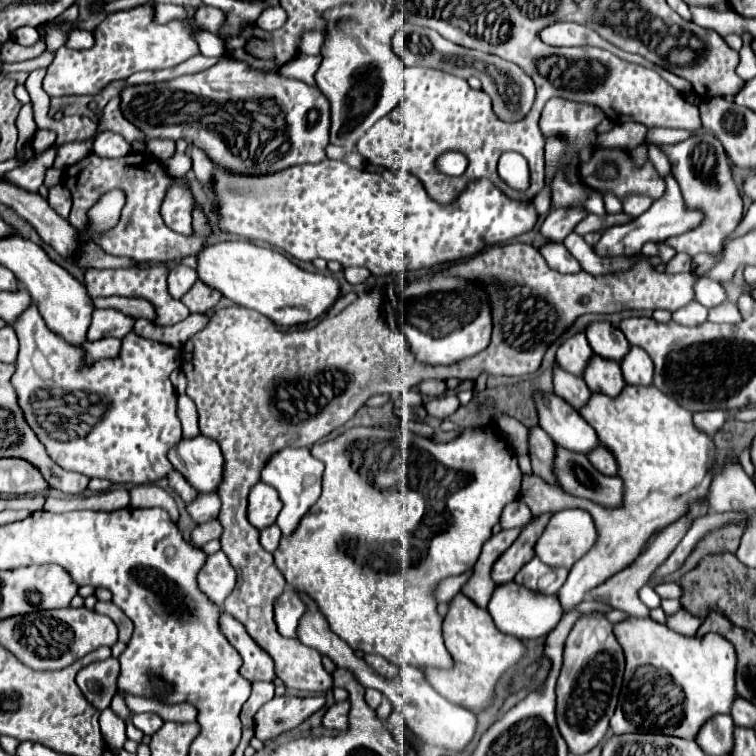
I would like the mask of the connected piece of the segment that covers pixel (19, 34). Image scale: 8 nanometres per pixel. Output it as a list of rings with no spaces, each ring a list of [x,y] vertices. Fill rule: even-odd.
[[[22,27],[14,33],[14,41],[20,45],[34,45],[38,39],[40,39],[40,33],[34,27]]]

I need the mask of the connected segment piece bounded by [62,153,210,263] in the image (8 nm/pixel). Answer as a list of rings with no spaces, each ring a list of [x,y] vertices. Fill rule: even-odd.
[[[132,153],[120,159],[100,159],[98,155],[88,155],[84,157],[78,165],[72,165],[68,169],[62,171],[62,183],[72,191],[72,211],[68,215],[68,221],[74,229],[84,231],[86,229],[86,211],[110,189],[114,187],[122,187],[122,191],[126,191],[126,205],[122,209],[122,217],[120,223],[110,229],[108,233],[98,235],[98,245],[116,257],[128,257],[136,263],[166,263],[166,261],[178,261],[184,259],[188,255],[196,255],[202,249],[204,237],[210,233],[208,227],[208,219],[206,215],[194,207],[192,213],[192,225],[194,225],[194,235],[192,237],[184,237],[174,233],[172,229],[166,227],[166,223],[160,217],[160,205],[164,201],[166,189],[174,183],[174,177],[170,177],[164,167],[160,165],[160,161],[156,161],[150,155],[144,153]]]

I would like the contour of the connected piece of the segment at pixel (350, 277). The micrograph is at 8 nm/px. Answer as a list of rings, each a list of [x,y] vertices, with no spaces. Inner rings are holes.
[[[350,267],[350,269],[344,269],[344,275],[346,275],[348,283],[358,285],[370,277],[370,271],[366,271],[366,267]]]

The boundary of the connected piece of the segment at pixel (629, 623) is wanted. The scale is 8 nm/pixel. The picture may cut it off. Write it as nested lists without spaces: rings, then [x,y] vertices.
[[[628,617],[614,625],[614,635],[624,649],[626,671],[618,707],[610,719],[612,733],[660,733],[694,739],[710,715],[730,713],[730,703],[736,699],[736,655],[722,635],[686,637],[650,617]]]

